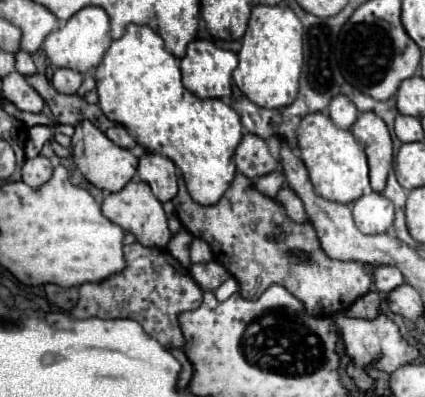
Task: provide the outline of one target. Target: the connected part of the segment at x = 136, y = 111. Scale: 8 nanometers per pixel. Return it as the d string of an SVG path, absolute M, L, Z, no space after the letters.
M128 25L122 39L114 41L104 53L102 63L96 67L96 89L100 97L100 109L110 121L116 121L128 129L128 133L148 153L158 153L174 161L182 171L182 177L192 199L200 205L214 205L228 189L236 175L234 149L242 139L242 125L236 111L224 103L224 99L198 99L184 89L180 79L178 59L164 49L164 41L146 25Z

